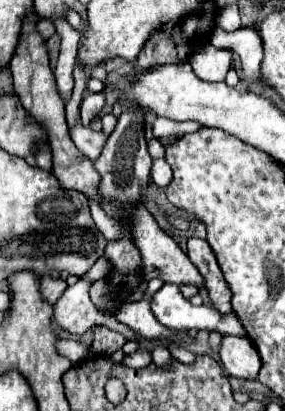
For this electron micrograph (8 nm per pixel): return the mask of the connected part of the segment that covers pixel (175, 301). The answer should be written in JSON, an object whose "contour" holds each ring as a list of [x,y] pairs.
{"contour":[[[166,283],[152,297],[152,313],[156,319],[168,329],[176,331],[206,331],[244,337],[244,327],[236,319],[236,315],[224,315],[210,307],[194,307],[176,285]]]}

